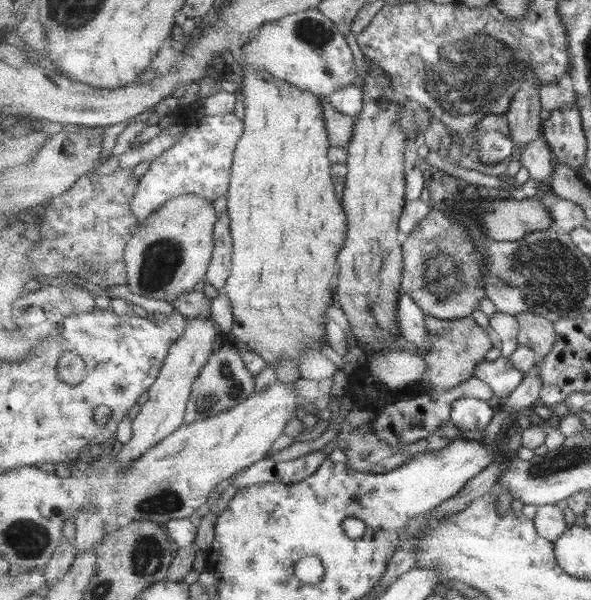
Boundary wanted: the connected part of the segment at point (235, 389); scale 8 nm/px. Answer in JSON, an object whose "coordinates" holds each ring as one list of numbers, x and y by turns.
{"coordinates":[[222,347,217,354,214,353,208,359,206,366,193,384,192,394,187,402,185,423,192,424,238,406,243,400,251,397,255,388,255,375,247,367,243,356,234,348]]}

